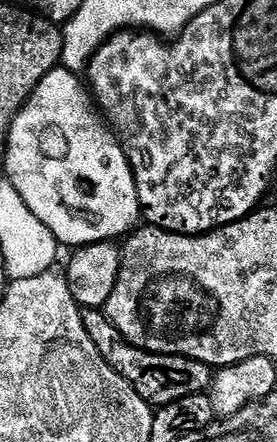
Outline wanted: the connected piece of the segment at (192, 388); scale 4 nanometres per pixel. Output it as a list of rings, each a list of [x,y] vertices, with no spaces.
[[[85,310],[83,317],[86,333],[90,333],[90,341],[94,341],[98,353],[102,353],[105,361],[146,400],[149,407],[153,409],[169,407],[186,397],[203,395],[211,388],[214,371],[205,363],[177,355],[152,355],[148,351],[138,349],[134,344],[125,341],[122,333],[110,322],[103,310]]]

